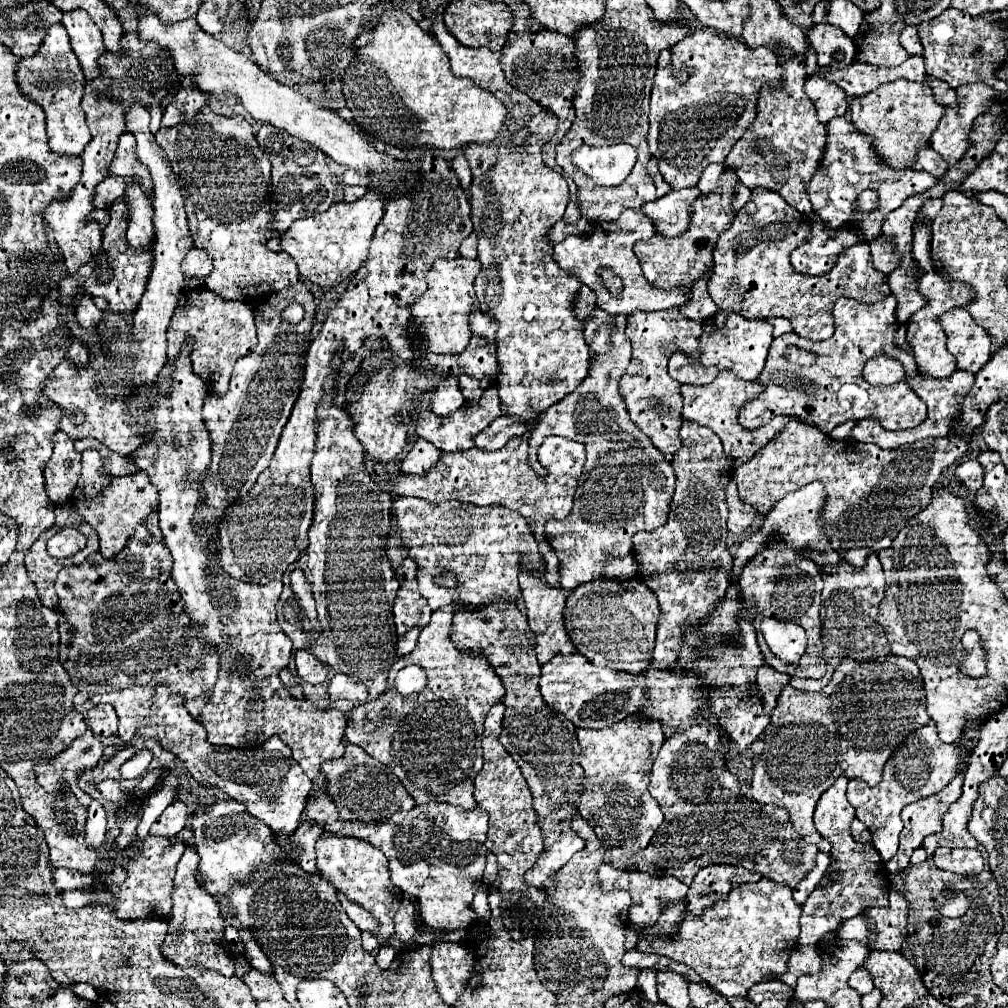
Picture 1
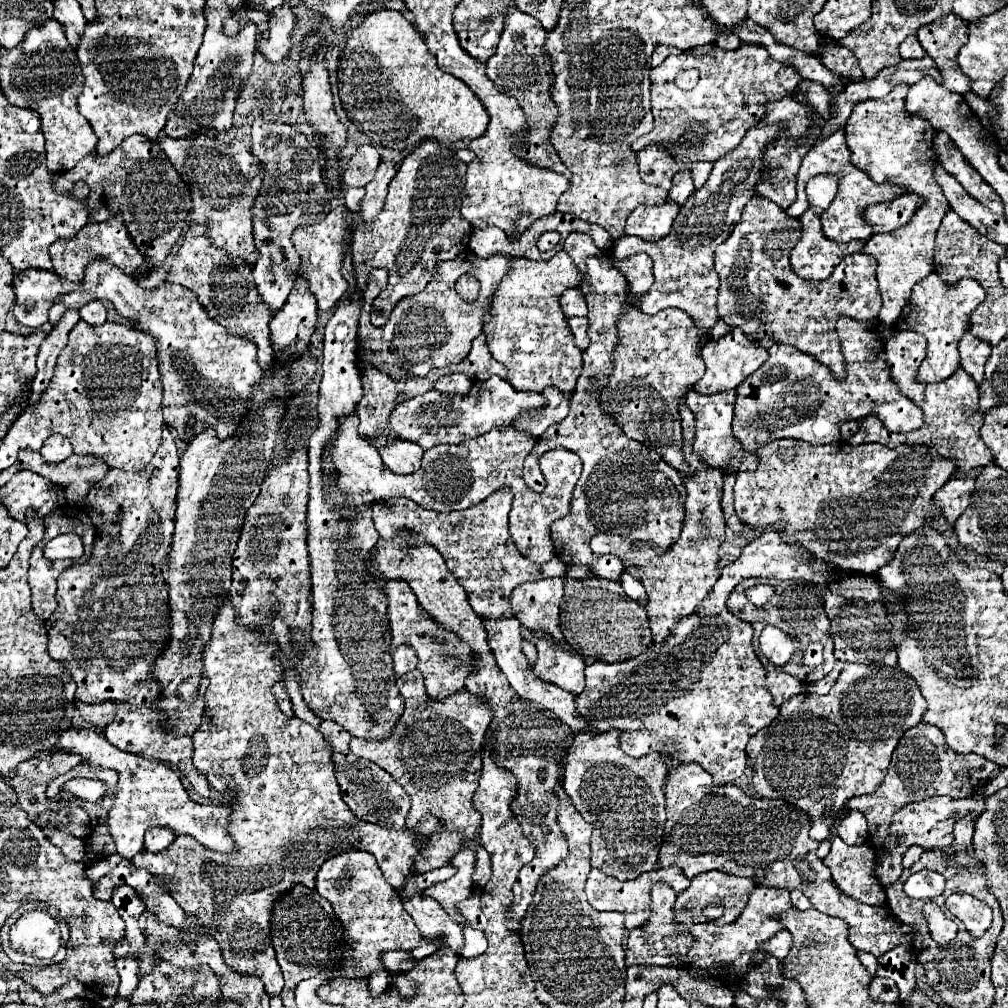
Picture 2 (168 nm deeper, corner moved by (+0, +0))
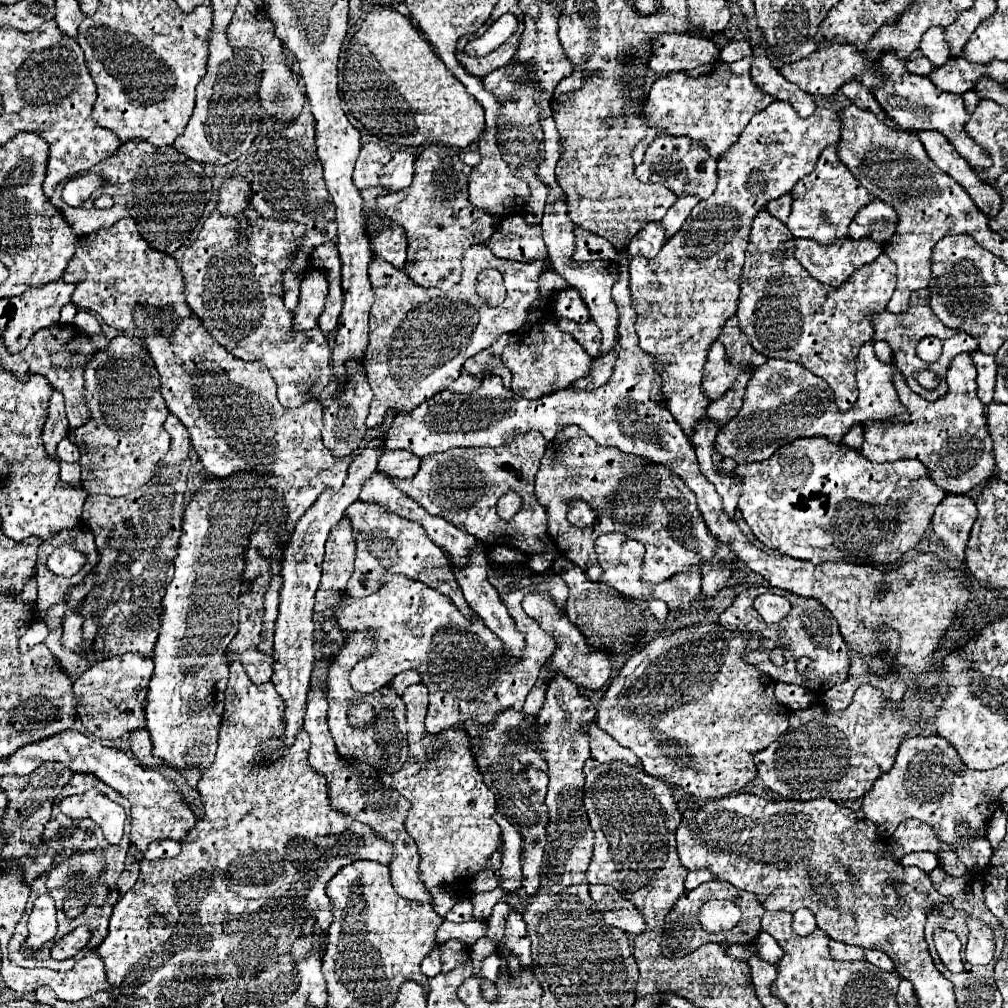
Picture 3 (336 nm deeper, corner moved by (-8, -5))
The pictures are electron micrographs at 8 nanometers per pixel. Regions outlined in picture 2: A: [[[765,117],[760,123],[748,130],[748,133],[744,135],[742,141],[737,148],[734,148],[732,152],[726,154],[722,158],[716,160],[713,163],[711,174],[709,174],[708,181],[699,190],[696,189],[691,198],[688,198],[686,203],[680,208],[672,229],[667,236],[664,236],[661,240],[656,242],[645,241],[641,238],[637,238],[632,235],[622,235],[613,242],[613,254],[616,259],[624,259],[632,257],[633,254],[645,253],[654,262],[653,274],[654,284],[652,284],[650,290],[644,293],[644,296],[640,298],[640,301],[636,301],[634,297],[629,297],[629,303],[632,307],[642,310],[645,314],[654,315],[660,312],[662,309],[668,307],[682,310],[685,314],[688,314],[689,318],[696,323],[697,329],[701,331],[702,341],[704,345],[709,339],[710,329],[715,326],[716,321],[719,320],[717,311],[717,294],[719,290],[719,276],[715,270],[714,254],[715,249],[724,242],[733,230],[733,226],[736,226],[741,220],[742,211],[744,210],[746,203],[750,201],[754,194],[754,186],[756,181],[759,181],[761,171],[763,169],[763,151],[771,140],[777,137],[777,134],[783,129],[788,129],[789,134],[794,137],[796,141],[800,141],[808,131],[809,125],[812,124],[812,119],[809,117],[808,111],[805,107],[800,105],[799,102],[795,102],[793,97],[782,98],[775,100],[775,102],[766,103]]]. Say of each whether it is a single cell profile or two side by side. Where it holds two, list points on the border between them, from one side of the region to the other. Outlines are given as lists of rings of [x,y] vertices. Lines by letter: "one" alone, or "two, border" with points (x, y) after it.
A: one

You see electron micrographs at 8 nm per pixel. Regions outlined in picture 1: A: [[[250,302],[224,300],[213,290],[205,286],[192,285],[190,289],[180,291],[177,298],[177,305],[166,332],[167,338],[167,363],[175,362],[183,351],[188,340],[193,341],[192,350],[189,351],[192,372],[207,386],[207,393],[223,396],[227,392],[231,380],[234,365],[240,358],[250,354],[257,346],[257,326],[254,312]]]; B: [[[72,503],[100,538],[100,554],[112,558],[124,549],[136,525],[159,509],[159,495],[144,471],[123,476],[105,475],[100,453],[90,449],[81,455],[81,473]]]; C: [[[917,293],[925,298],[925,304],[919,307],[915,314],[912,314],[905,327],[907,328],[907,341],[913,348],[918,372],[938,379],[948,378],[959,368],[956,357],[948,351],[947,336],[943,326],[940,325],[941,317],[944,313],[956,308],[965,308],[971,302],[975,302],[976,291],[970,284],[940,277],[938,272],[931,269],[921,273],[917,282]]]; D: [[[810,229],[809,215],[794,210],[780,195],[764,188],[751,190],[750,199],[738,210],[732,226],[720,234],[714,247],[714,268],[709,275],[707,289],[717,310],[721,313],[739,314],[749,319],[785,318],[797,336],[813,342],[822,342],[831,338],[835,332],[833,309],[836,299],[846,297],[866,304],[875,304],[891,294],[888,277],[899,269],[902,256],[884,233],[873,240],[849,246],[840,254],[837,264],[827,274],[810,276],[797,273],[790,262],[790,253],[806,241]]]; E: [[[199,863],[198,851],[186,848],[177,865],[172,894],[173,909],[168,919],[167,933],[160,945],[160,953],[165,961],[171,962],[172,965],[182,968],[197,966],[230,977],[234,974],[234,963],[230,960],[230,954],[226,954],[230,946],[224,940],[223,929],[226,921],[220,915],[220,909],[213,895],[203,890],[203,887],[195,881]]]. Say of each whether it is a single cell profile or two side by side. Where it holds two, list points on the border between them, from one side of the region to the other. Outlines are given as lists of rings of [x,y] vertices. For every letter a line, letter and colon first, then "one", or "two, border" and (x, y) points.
A: one
B: one
C: one
D: two, border (867, 242), (872, 264), (887, 277)
E: one

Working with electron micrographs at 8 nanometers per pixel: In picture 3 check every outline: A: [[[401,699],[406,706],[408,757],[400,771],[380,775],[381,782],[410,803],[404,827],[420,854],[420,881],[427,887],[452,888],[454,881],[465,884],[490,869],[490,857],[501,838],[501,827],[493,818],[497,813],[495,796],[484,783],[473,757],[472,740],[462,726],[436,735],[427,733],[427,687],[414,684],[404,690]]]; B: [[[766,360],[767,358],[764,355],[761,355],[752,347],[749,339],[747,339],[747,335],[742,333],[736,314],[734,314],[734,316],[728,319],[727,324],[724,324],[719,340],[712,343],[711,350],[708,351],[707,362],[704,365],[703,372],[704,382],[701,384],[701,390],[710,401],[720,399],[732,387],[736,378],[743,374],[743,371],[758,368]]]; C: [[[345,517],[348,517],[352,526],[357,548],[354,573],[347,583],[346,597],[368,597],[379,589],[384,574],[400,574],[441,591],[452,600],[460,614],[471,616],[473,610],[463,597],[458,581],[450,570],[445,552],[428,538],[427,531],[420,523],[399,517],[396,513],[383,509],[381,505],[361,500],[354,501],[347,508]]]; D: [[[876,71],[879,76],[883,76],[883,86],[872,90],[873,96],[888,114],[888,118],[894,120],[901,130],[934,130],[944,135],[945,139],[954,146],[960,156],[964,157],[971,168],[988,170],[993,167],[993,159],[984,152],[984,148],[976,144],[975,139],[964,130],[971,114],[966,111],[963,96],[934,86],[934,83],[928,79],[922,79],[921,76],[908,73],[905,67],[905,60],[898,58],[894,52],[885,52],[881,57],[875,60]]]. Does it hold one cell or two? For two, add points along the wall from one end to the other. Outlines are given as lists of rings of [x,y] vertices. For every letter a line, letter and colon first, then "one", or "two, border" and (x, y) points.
A: one
B: two, border (719, 340), (725, 351), (724, 355), (729, 362), (737, 365), (749, 365), (752, 368)
C: one
D: one

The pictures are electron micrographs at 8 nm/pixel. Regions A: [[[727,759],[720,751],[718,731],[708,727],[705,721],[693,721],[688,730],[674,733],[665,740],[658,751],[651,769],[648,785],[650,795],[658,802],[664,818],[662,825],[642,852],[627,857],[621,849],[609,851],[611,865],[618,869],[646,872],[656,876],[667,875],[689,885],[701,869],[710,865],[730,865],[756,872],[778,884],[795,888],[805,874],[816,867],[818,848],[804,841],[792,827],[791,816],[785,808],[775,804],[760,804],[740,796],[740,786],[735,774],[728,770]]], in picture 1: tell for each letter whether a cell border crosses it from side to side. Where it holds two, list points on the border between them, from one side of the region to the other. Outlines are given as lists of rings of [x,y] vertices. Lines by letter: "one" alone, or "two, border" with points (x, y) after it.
A: one

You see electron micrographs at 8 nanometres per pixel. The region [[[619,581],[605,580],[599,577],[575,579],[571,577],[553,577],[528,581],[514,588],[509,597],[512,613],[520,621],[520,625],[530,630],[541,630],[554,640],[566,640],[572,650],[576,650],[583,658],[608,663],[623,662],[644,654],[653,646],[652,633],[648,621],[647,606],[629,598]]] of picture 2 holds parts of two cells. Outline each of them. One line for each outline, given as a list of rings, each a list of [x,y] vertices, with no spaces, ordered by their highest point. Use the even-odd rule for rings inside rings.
[[[565,577],[565,592],[559,606],[563,639],[583,658],[608,663],[623,662],[644,654],[653,646],[647,606],[629,598],[619,581],[599,577]]]
[[[565,577],[528,581],[514,588],[509,597],[512,613],[520,625],[541,630],[554,640],[563,640],[559,626],[559,606],[564,597]]]

